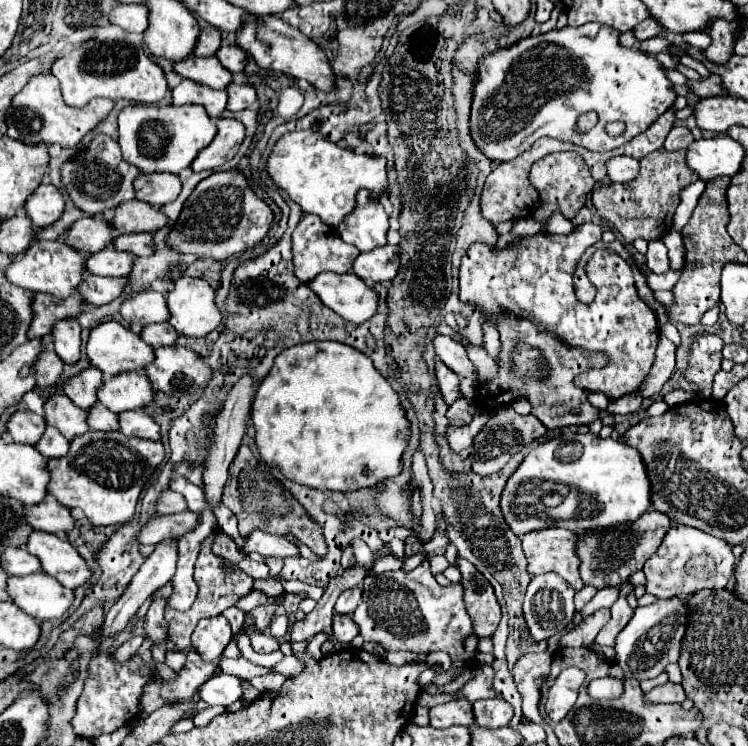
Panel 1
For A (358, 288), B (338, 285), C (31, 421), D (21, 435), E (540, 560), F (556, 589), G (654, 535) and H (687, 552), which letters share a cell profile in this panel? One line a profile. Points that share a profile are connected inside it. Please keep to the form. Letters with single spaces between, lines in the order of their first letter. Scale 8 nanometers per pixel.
A B
C D
E
F
G
H

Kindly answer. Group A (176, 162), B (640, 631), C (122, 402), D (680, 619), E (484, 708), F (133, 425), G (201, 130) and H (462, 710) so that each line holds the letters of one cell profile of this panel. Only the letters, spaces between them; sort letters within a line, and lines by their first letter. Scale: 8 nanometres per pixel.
A G
B D
C
E
F
H

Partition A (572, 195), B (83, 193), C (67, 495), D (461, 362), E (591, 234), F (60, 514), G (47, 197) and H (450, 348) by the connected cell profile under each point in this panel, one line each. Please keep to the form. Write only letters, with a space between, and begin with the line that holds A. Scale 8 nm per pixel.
A
B
C
D H
E
F
G

